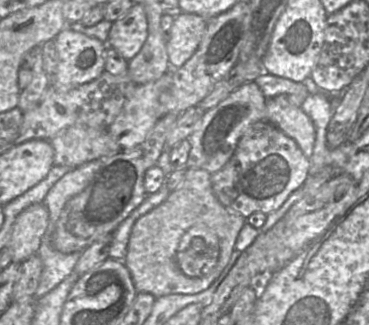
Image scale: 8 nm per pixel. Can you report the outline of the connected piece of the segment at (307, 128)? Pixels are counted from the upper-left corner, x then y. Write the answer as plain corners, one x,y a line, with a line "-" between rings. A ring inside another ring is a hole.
287,95
266,100
265,121
292,138
304,155
308,159
311,158
316,139
315,126
300,107
288,101

